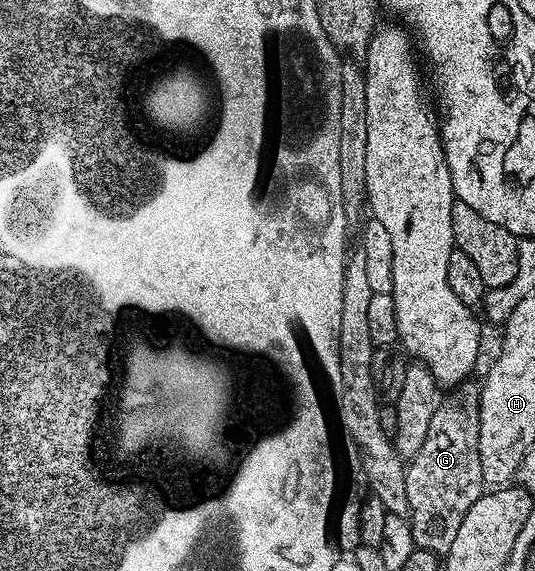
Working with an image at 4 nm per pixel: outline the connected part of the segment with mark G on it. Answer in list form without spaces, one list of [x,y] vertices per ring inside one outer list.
[[[466,378],[450,387],[439,402],[439,410],[427,426],[423,446],[408,461],[407,482],[408,521],[414,545],[423,550],[444,554],[451,550],[459,525],[467,518],[467,510],[486,491],[483,465],[479,463],[479,414],[481,384]]]

